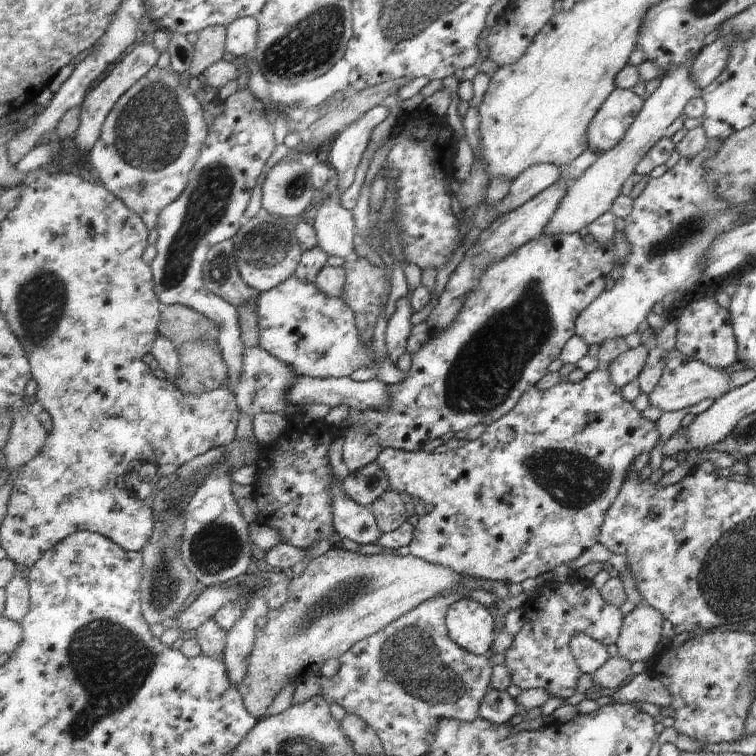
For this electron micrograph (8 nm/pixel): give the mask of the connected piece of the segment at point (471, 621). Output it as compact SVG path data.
M460 598L447 616L452 640L475 655L487 655L496 642L496 622L484 603Z

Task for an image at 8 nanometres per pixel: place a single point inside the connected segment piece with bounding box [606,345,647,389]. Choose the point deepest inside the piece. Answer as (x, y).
(627, 368)

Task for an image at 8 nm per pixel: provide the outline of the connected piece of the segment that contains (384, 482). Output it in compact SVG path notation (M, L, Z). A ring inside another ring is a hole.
M373 462L361 470L350 472L343 481L345 492L349 498L360 503L363 507L369 507L391 489L388 475L385 470Z

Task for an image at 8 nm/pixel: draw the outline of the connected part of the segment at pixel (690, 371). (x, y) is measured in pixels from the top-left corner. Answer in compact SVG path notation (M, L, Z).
M676 349L665 352L663 356L663 369L657 385L649 397L649 405L658 408L662 412L676 411L693 406L703 399L713 400L727 394L733 386L729 384L729 375L719 368L711 368L707 364L689 359Z

